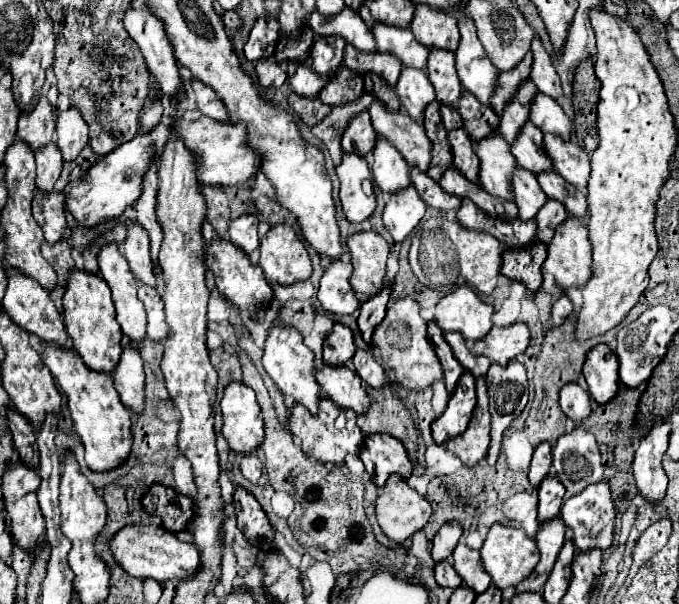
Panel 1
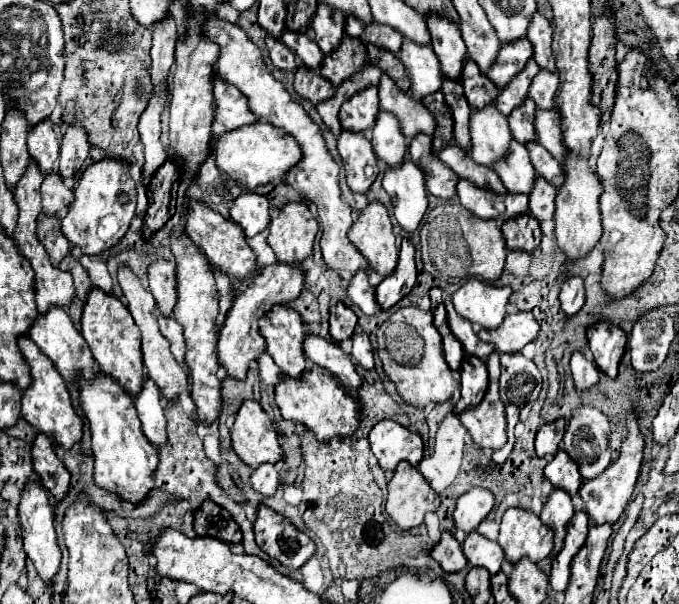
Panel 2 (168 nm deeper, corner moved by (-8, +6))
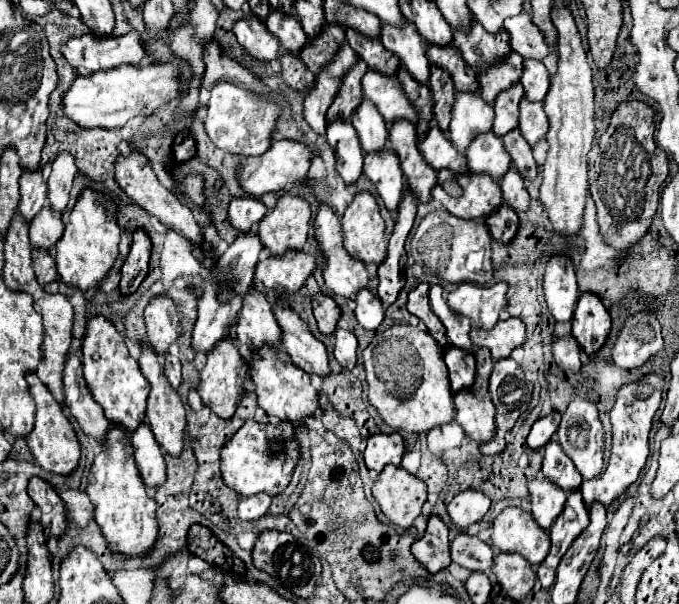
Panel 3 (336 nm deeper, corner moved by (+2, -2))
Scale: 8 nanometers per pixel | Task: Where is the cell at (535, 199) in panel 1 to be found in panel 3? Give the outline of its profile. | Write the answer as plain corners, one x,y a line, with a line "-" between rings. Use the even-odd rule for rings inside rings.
483,132
479,134
467,148
465,152
467,164
473,172
479,174
489,174
491,178
499,180
505,170
509,170
511,158
503,148
503,142
499,136
493,132

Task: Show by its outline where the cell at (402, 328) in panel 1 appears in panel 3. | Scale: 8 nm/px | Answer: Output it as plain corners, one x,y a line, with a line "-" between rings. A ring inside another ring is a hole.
411,324
391,326
383,334
377,334
363,350
363,366
369,384
369,404
393,430
427,434
431,428
449,424
455,418
453,392
447,366
443,362
443,348
429,332
-
401,406
429,406
429,410
419,410
415,416
411,412
409,416
409,412
405,414

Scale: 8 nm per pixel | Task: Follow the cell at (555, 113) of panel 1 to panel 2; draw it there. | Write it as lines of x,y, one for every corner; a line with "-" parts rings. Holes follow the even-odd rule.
541,70
531,86
529,86
529,96
541,110
553,110
555,108
555,96
559,88
559,76
549,70

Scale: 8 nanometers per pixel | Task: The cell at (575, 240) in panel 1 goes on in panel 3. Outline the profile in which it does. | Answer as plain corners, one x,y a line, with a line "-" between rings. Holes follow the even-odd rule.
567,8
553,10
553,26
559,32
557,54
559,70
551,80
549,94
545,96
545,112
549,116
549,152
543,164
543,184
541,184
541,202
549,214
553,230
561,234
575,236
583,224
583,208
587,200
587,154
595,136
593,124
593,80
591,66
587,62
581,36
577,32
575,20

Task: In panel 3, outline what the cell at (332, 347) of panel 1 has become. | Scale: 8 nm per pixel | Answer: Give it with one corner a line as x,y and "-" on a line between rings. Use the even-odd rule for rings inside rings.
319,292
319,294
311,296
311,304
313,304
313,314
319,324
319,330
323,334
333,334
333,330
337,328
337,320
341,316
341,310
335,304
335,300
331,296

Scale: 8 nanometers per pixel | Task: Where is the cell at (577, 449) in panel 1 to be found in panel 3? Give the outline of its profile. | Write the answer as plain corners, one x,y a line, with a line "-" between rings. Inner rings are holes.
575,396
571,400
571,404
567,406
563,420
557,428
557,440
585,480
595,478
601,472
601,468
603,468
603,424
599,420
597,406
589,398

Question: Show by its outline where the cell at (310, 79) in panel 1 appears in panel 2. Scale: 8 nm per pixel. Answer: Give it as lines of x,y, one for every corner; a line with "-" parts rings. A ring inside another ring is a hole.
285,32
281,38
297,56
297,60
301,60
301,64
305,64
309,70
317,70
323,62
323,52
319,50
319,46
307,36
307,34
291,34

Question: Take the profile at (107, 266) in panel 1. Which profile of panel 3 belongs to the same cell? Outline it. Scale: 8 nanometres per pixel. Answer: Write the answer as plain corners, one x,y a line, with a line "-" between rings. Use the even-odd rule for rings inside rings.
147,342
141,344
141,360
139,360
139,366
141,366
141,372
143,376
147,378
147,382
151,384
151,392
149,392
149,398
147,398
147,424
157,440
157,444
171,456
179,456
181,450
183,450
183,444
185,444
185,426
187,426
187,418
185,418
185,406
179,398
179,394
169,386
167,378
165,378
165,372
163,372
163,366
159,362
159,356
151,350
151,346
147,346

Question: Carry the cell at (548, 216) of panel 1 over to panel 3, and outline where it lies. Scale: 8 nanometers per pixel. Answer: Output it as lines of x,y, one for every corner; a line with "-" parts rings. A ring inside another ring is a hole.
513,166
501,178
499,188
501,188
501,194
503,194
505,204
511,204
511,208
517,210
517,212
527,210
527,206
529,206
529,194
525,190
525,184
523,184
521,174

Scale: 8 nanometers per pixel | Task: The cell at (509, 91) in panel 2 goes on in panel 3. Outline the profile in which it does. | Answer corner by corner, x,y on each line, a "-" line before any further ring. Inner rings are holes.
511,52
505,60
495,62
493,66
481,68
477,72
477,82
479,82
481,96
489,104
493,104
495,96
501,90
507,90
513,82
519,82
521,70
523,70
523,58
517,52

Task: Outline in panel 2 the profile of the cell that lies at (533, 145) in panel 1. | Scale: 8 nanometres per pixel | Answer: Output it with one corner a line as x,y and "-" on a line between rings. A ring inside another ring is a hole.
527,98
523,106
519,106
517,110
511,112
509,126
511,126
513,138
521,144
537,140
537,136
535,136
535,104
531,102
531,98

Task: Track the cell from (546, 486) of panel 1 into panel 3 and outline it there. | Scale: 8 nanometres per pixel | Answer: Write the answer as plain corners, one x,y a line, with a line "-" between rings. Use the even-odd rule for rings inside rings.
551,440
549,446
545,446
543,474
549,476
551,482
557,482
557,486
561,486
563,490
575,490
583,482
581,474
577,474
577,468
573,466
573,460
561,450
561,446
555,440

